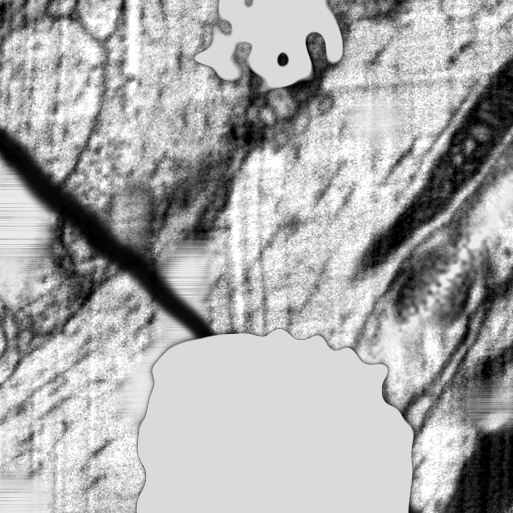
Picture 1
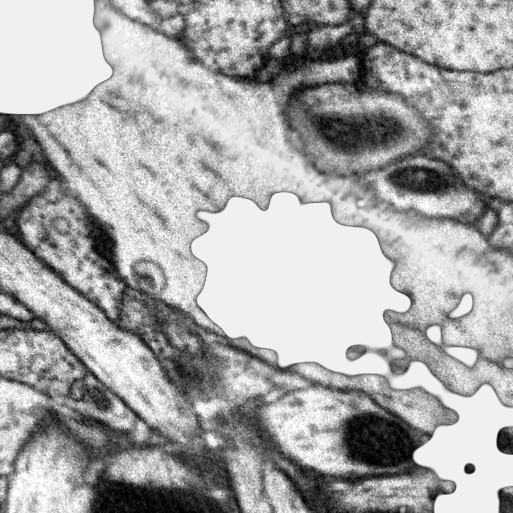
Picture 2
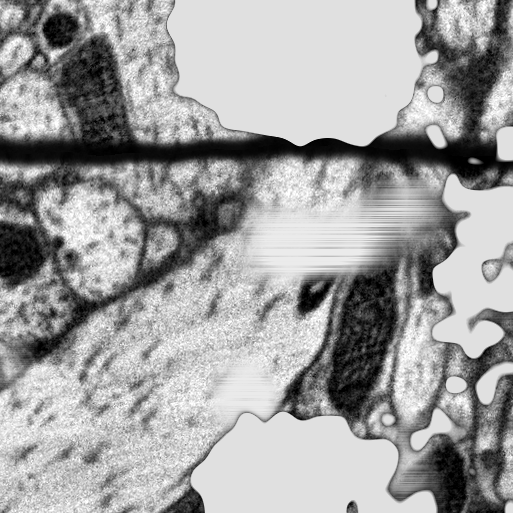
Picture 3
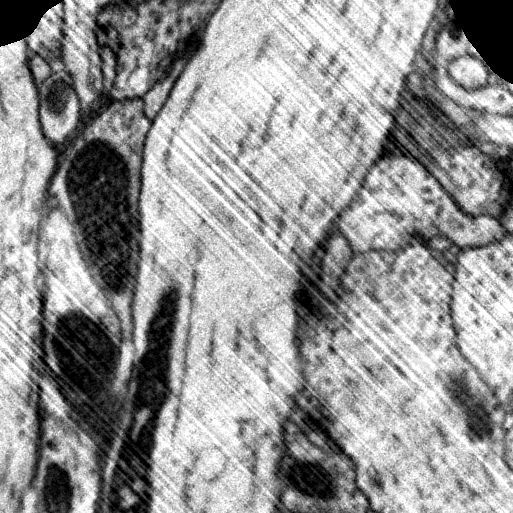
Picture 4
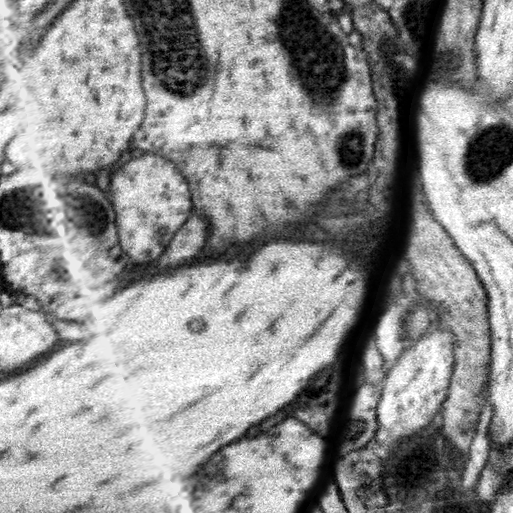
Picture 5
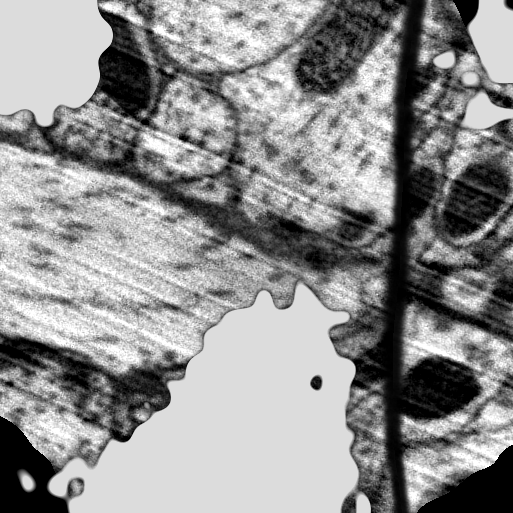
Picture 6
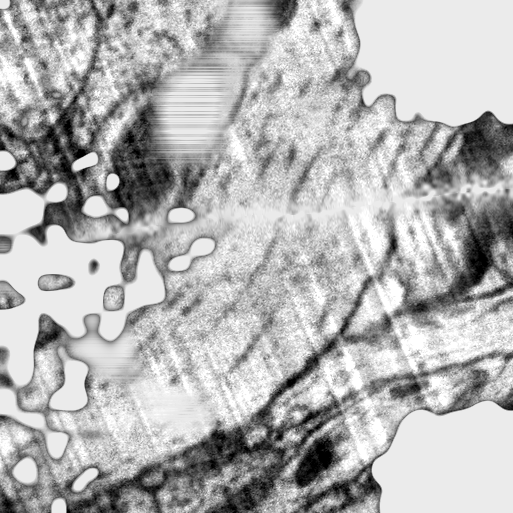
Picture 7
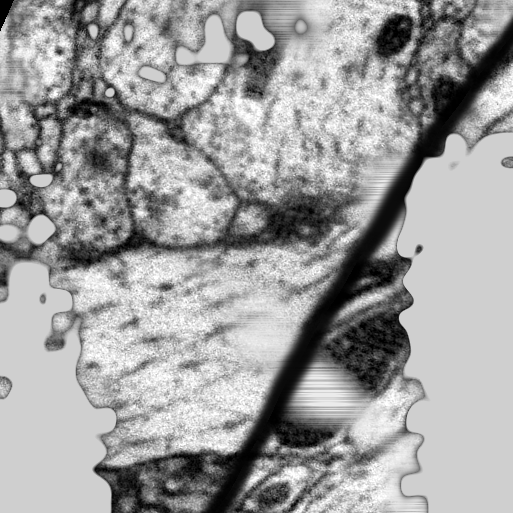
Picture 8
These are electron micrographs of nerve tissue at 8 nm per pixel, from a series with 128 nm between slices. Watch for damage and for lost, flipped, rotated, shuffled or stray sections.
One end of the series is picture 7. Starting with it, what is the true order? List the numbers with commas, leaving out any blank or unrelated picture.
7, 2, 1, 4, 8, 3, 6, 5

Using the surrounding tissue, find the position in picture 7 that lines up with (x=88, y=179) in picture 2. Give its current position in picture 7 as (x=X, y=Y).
(x=154, y=461)

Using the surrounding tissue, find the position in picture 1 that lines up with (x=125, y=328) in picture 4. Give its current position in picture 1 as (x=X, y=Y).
(x=378, y=312)

